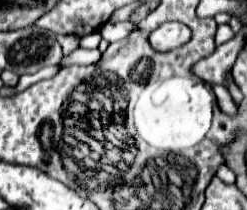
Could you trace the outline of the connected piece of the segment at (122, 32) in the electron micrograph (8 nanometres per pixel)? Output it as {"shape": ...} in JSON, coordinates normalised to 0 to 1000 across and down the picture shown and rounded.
{"shape":[[[482,105],[482,114],[425,114],[401,152],[409,152],[409,171],[417,171],[417,190],[433,190],[433,200],[474,200],[474,190],[498,190],[498,181],[514,181],[522,171],[522,152],[530,152],[530,114],[522,105]]]}

